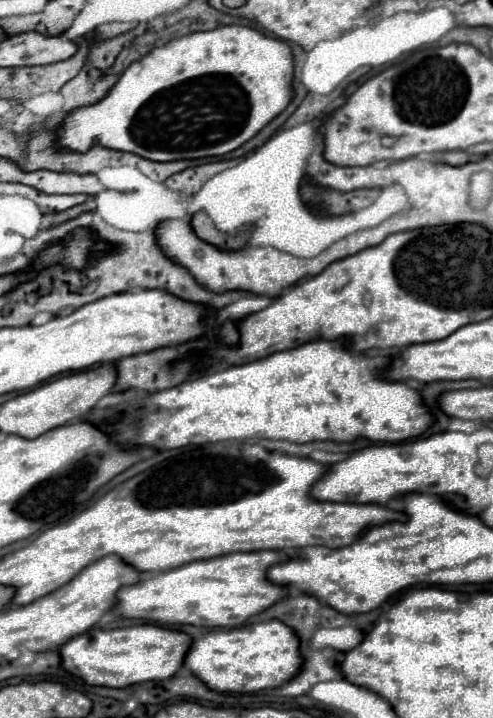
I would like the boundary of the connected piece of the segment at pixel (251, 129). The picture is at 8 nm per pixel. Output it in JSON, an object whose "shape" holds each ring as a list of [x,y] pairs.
{"shape":[[[222,25],[212,31],[196,31],[172,39],[134,61],[102,101],[66,113],[62,125],[56,129],[54,147],[58,151],[86,153],[94,145],[102,145],[136,153],[150,161],[220,157],[244,145],[288,107],[294,97],[292,79],[294,59],[286,41],[266,37],[246,25]]]}

